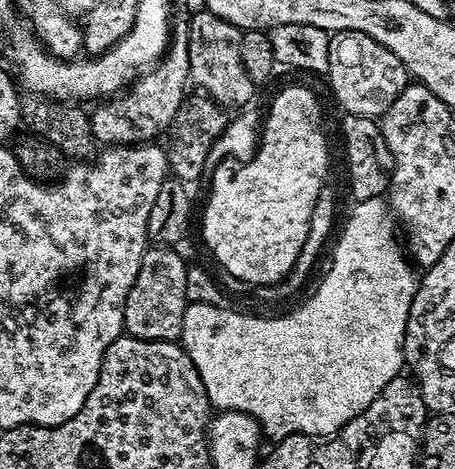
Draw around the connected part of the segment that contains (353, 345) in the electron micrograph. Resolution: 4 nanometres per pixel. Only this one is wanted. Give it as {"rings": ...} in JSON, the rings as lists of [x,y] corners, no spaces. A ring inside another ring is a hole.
{"rings":[[[382,197],[360,200],[355,202],[352,207],[354,208],[351,209],[350,216],[347,217],[346,224],[342,227],[342,236],[339,237],[338,244],[334,247],[334,260],[331,261],[330,268],[327,269],[326,276],[323,277],[322,284],[318,287],[318,292],[299,311],[290,311],[287,315],[274,315],[271,319],[265,319],[262,315],[241,315],[240,312],[234,311],[233,306],[217,307],[216,305],[187,302],[180,342],[182,348],[188,353],[188,357],[192,357],[192,365],[196,369],[196,373],[200,373],[200,381],[204,381],[204,389],[210,398],[211,408],[218,411],[248,413],[262,427],[263,436],[267,440],[277,441],[289,435],[329,437],[338,434],[338,430],[344,424],[352,421],[357,415],[362,415],[364,409],[368,409],[368,405],[372,405],[372,401],[376,401],[376,397],[382,392],[384,385],[388,385],[388,381],[392,381],[403,370],[402,346],[406,336],[406,322],[414,294],[418,292],[420,279],[417,274],[414,276],[415,268],[412,266],[403,244],[402,247],[398,244],[398,235],[394,232],[396,219],[387,200]]]}

